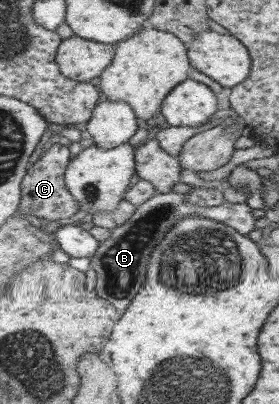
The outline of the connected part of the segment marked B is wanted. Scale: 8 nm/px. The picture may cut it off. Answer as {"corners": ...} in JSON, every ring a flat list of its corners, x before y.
{"corners":[[181,193,157,194,147,202,138,205,138,210,132,218,111,232,111,236,102,243,97,255,91,260,93,268,99,272,97,276,98,296,111,301,122,314,146,284,147,268,154,251,165,240,172,228,181,223,182,219,187,218,215,220,235,228,241,235,253,232,256,221,247,203,237,204,226,200,219,206,205,207,190,203]]}

